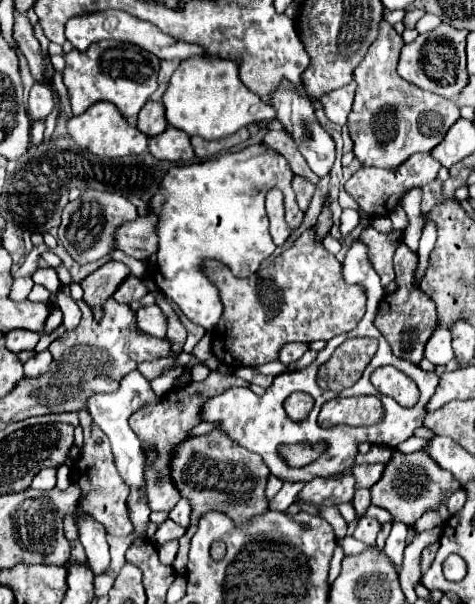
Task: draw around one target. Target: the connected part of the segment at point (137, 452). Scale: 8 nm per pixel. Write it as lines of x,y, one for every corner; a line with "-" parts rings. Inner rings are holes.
131,371
127,377
123,377
121,381
121,389
117,389
115,393
95,393
87,399
87,411
93,419
93,423
97,423
101,427
101,431
109,437
111,441
111,449
113,449
113,457
115,457
115,465
117,465
117,471
119,475
123,477
123,481
129,485
131,493
129,493
129,499
127,499
127,507
129,507
129,519
133,523
133,533
135,537
139,539
147,539
147,527
149,527
149,505
147,505
147,483
145,483
145,475
143,475
143,469
145,469
145,455
143,455
143,449
141,449
141,441
139,437
131,431
127,419
139,409
143,407
145,403
155,403
155,395
151,391
151,385
149,381
139,375
139,371

